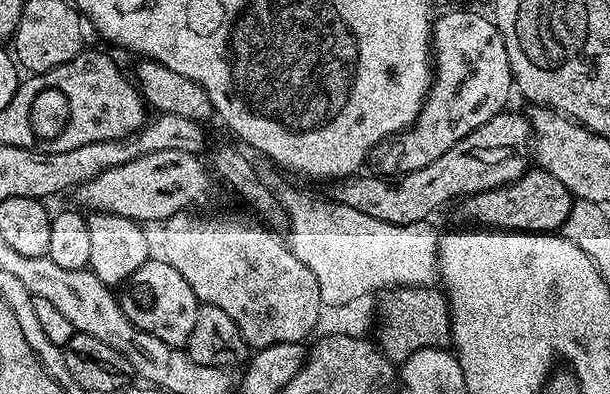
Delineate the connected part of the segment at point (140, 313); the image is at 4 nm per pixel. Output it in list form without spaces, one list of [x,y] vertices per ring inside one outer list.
[[[148,259],[131,276],[130,282],[118,290],[117,296],[121,311],[125,311],[128,319],[141,331],[149,335],[157,335],[161,343],[183,347],[186,346],[189,335],[193,335],[201,302],[197,299],[197,295],[193,295],[193,287],[185,283],[181,271],[169,267],[167,261]]]

